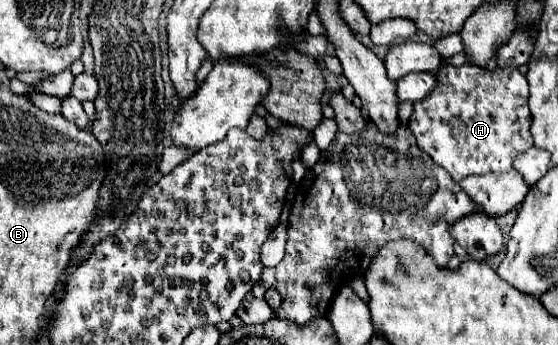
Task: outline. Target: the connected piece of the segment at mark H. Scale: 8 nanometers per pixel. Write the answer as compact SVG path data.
M463 64L459 68L445 66L436 74L439 88L435 88L435 92L427 96L427 100L415 102L415 112L407 124L413 136L417 138L417 146L423 152L427 152L435 164L443 166L457 182L461 182L465 176L471 174L511 170L511 162L515 160L515 156L533 146L533 138L529 132L531 110L529 110L527 78L517 68L489 72L473 64Z

